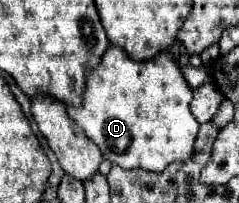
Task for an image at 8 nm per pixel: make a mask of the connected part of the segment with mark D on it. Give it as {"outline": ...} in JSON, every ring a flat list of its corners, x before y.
{"outline":[[108,46,106,54,102,56,102,62,98,62,98,66,94,66,94,70,86,74,82,106,66,106,66,110,70,118,84,128,86,136,100,146,102,156,108,158,112,164,124,170,142,168,162,172,170,162,188,160,194,152,194,140,200,124,190,112,190,100,192,90,168,52,156,54,146,62,134,62,124,50,118,50,118,46]]}

